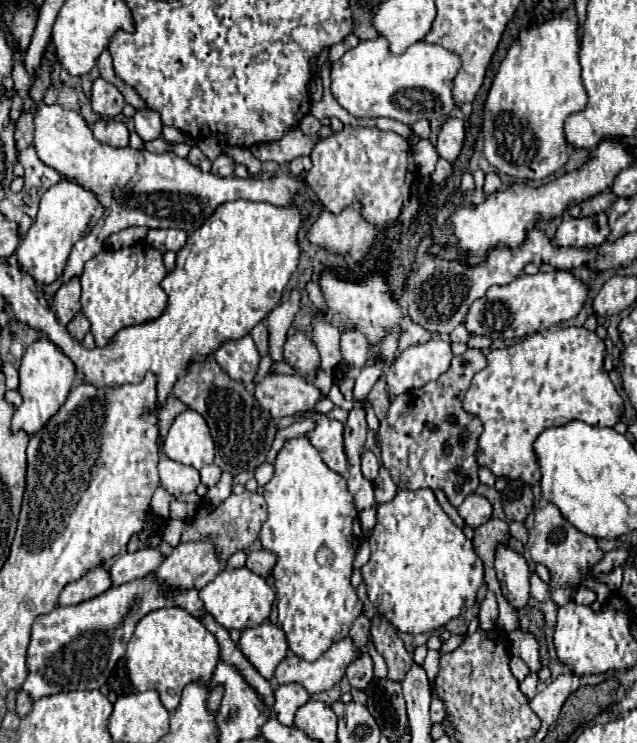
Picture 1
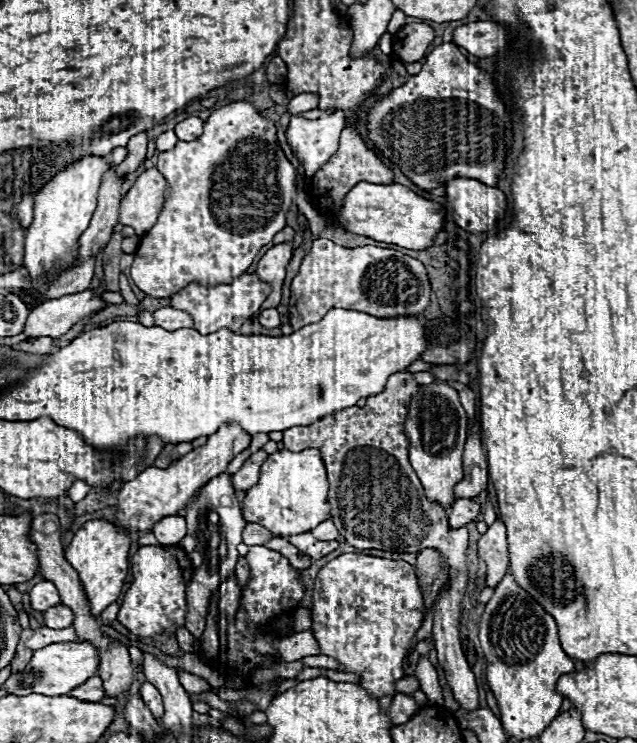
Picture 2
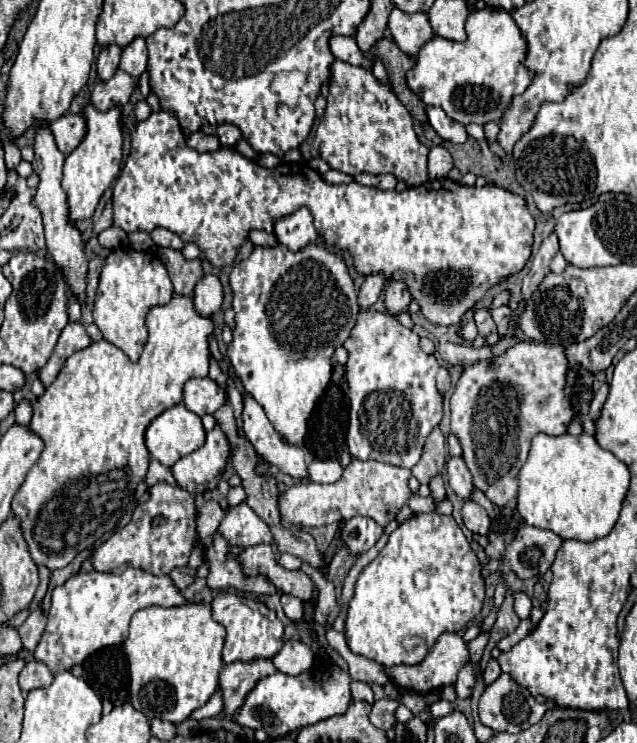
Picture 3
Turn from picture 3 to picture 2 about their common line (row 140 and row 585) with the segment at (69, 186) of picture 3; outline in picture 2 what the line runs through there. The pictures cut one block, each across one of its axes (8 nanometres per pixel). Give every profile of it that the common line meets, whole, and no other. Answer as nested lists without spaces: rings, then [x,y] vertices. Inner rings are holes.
[[[90,520],[74,534],[66,550],[66,560],[78,572],[78,578],[90,602],[92,616],[98,618],[102,610],[106,610],[106,606],[118,600],[124,586],[124,578],[128,574],[128,550],[130,536],[106,520]]]

